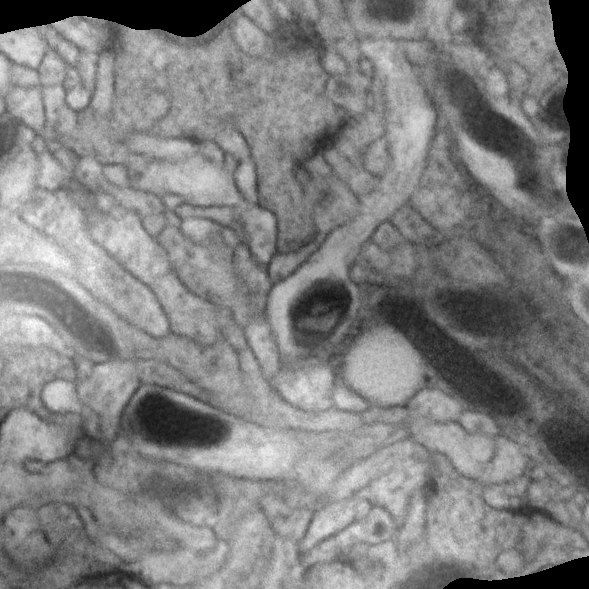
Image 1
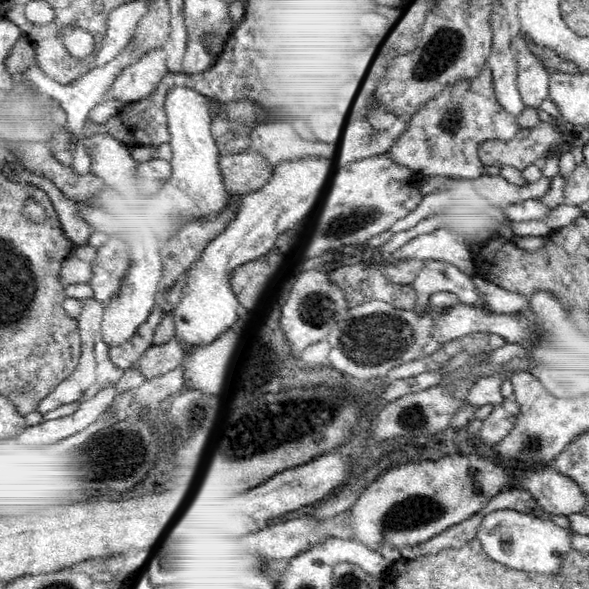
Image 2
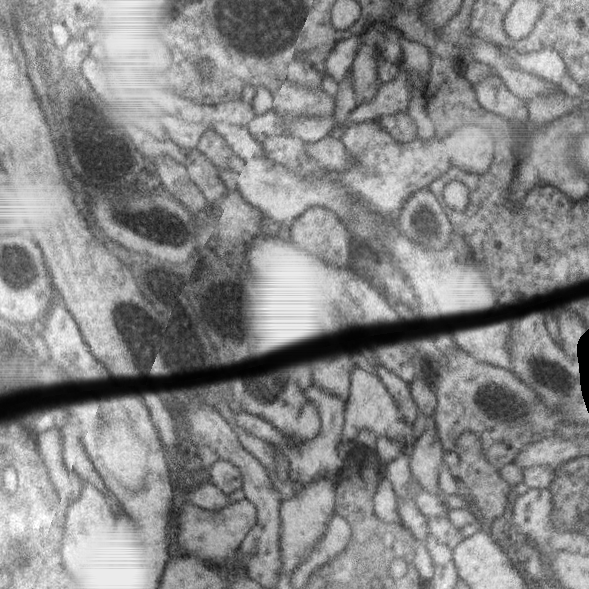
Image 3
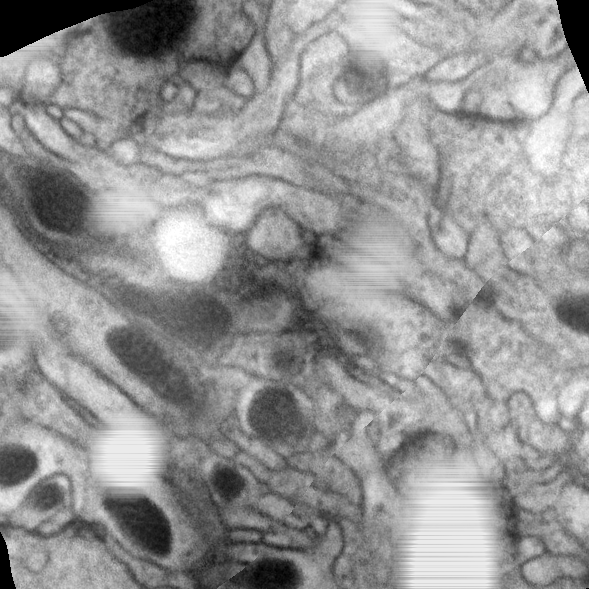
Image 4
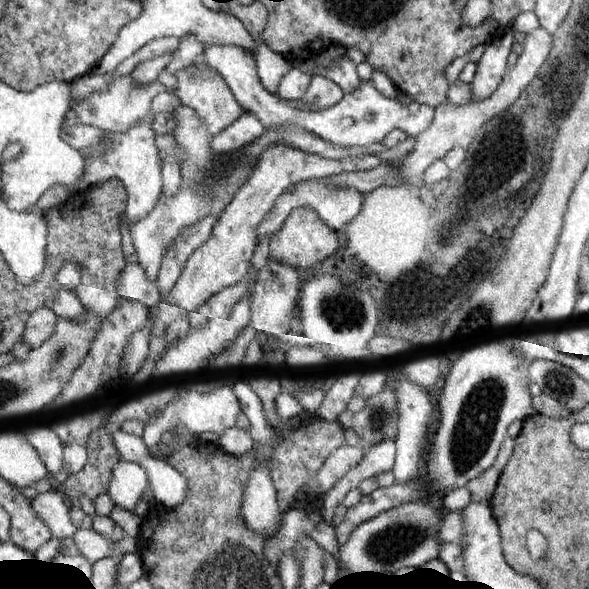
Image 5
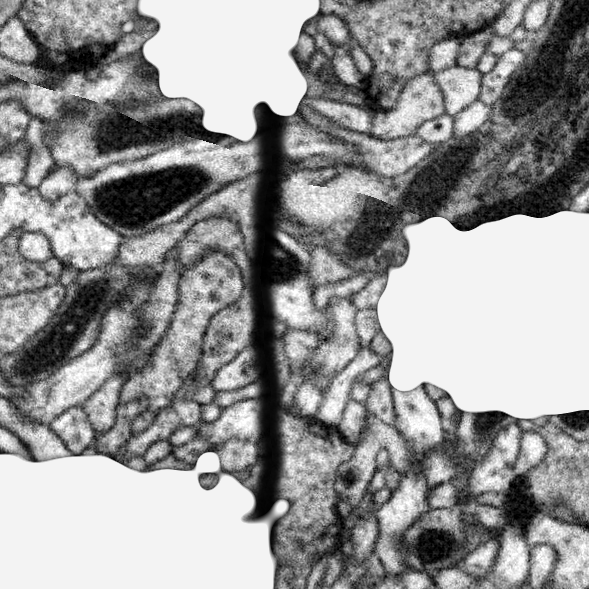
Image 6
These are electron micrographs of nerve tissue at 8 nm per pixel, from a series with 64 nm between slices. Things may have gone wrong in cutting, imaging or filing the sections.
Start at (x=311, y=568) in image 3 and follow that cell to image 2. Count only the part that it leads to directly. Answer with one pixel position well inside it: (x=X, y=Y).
(x=457, y=321)

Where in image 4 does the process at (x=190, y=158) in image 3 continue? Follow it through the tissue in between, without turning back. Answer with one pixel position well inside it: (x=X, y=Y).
(x=169, y=192)

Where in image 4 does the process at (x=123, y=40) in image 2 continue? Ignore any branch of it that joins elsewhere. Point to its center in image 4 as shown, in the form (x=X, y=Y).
(x=315, y=1)

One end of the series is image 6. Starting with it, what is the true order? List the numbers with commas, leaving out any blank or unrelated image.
6, 1, 5, 4, 2, 3

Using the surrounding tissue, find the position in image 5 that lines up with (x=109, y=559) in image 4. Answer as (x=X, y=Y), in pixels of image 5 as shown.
(x=513, y=459)

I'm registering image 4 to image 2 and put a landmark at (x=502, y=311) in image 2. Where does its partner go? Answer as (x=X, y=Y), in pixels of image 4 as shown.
(x=385, y=485)

